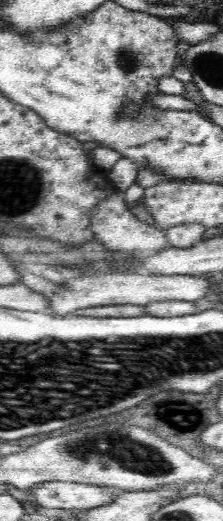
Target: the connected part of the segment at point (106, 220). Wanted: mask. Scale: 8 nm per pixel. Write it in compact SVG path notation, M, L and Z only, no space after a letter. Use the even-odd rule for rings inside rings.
M118 191L109 194L103 202L97 202L91 216L91 231L95 233L95 239L103 243L109 251L122 251L131 255L142 255L144 252L155 250L159 252L169 246L166 231L139 220L129 211L130 205L131 203L124 198L124 192Z

